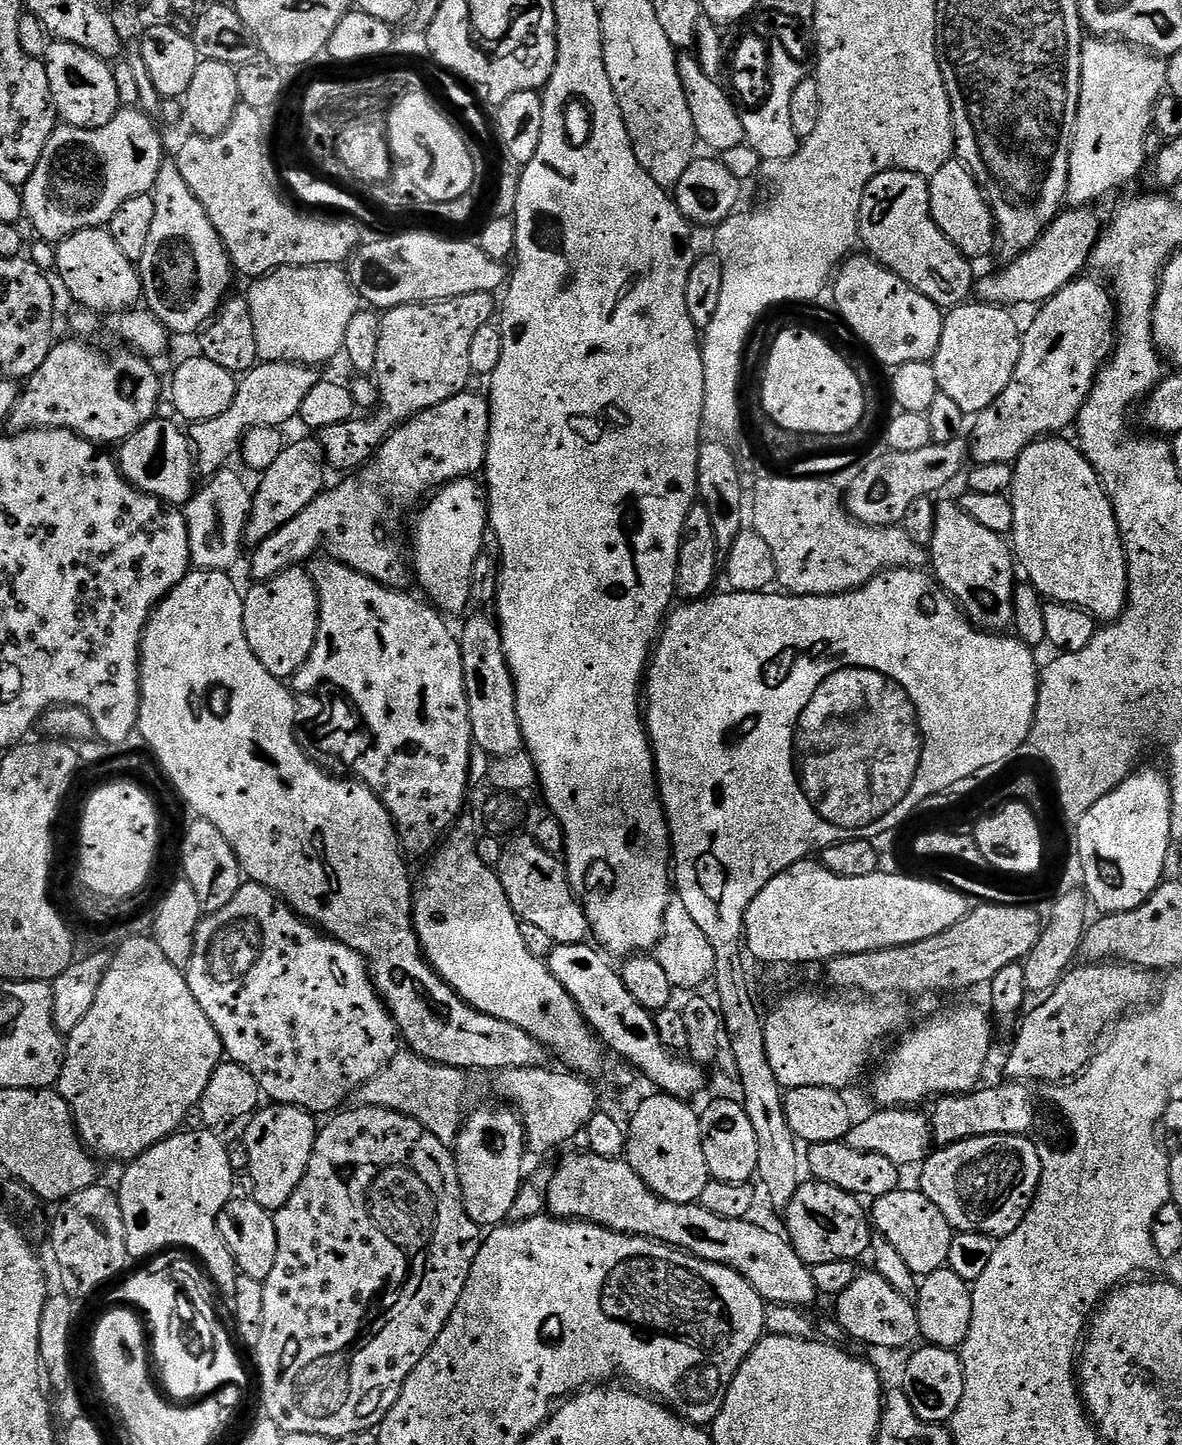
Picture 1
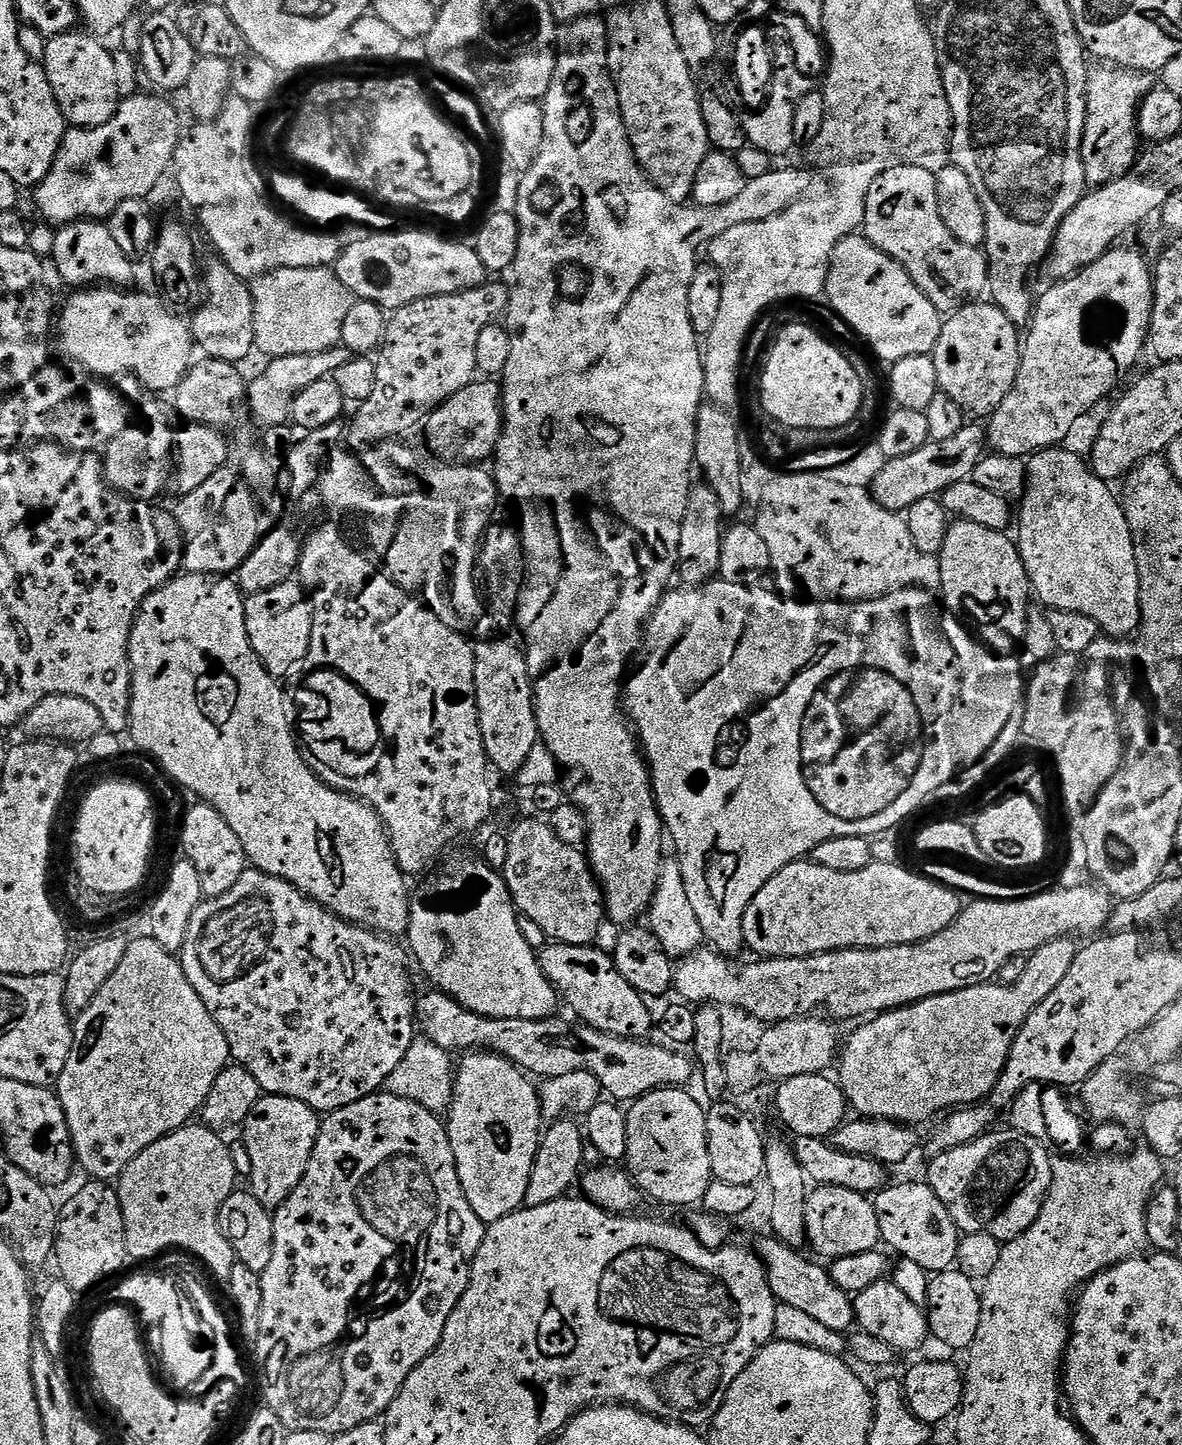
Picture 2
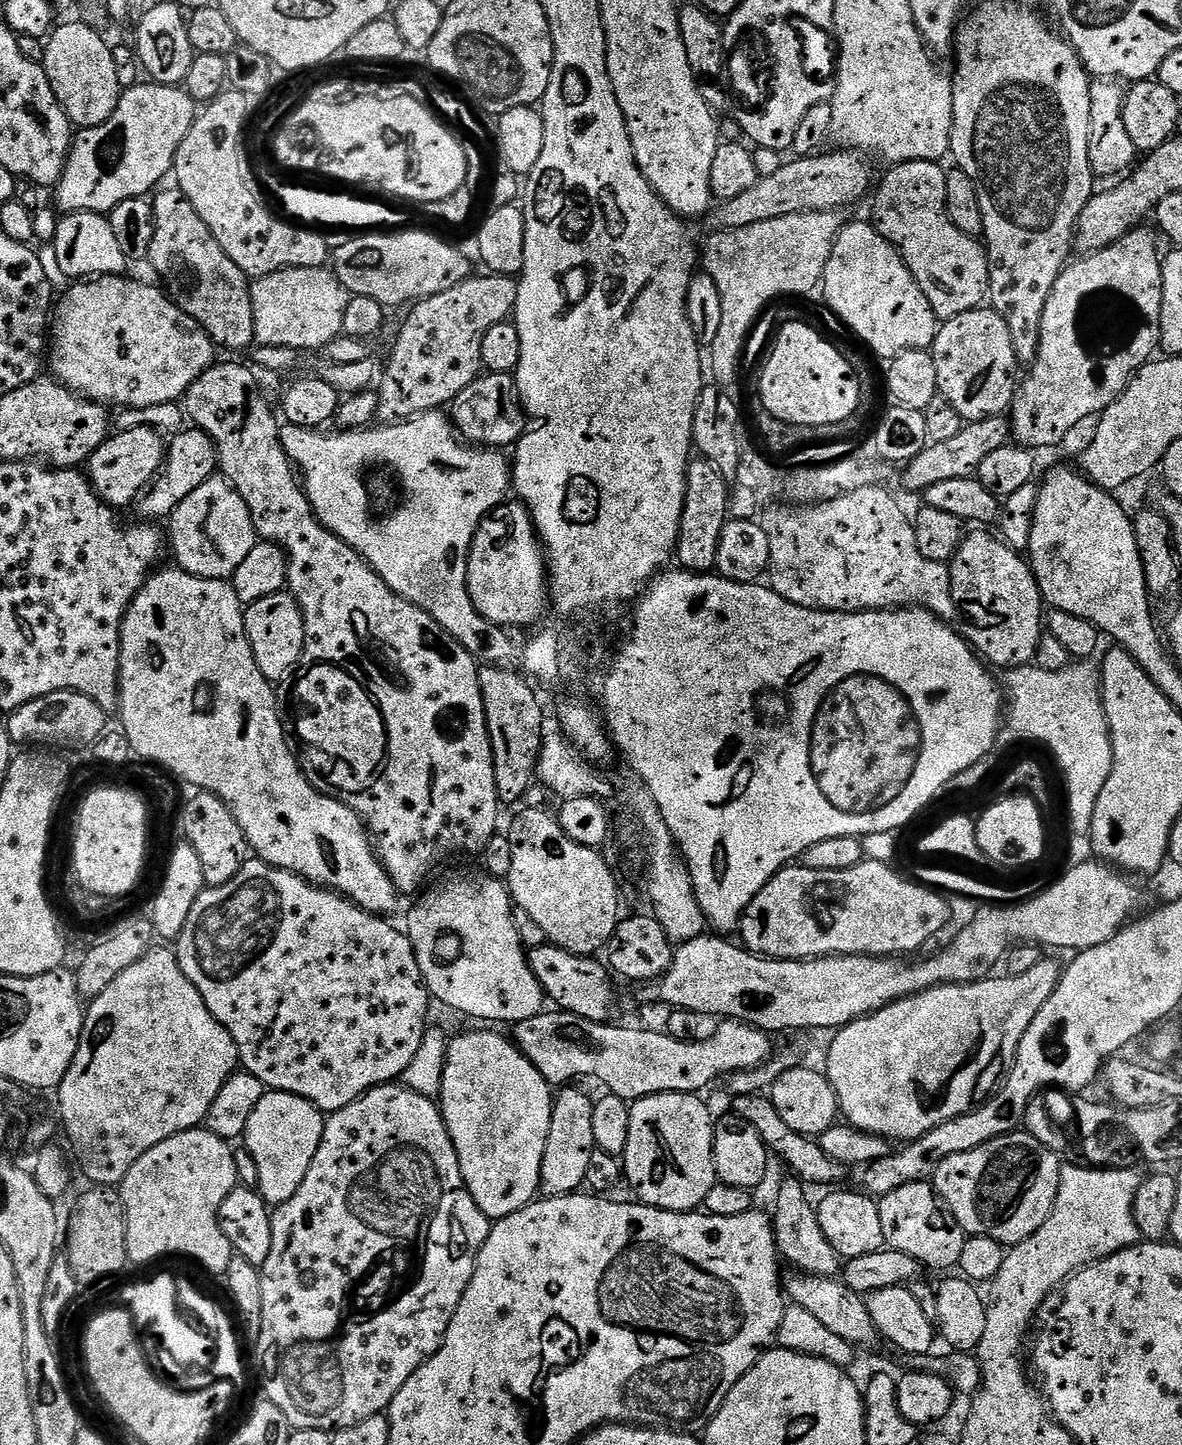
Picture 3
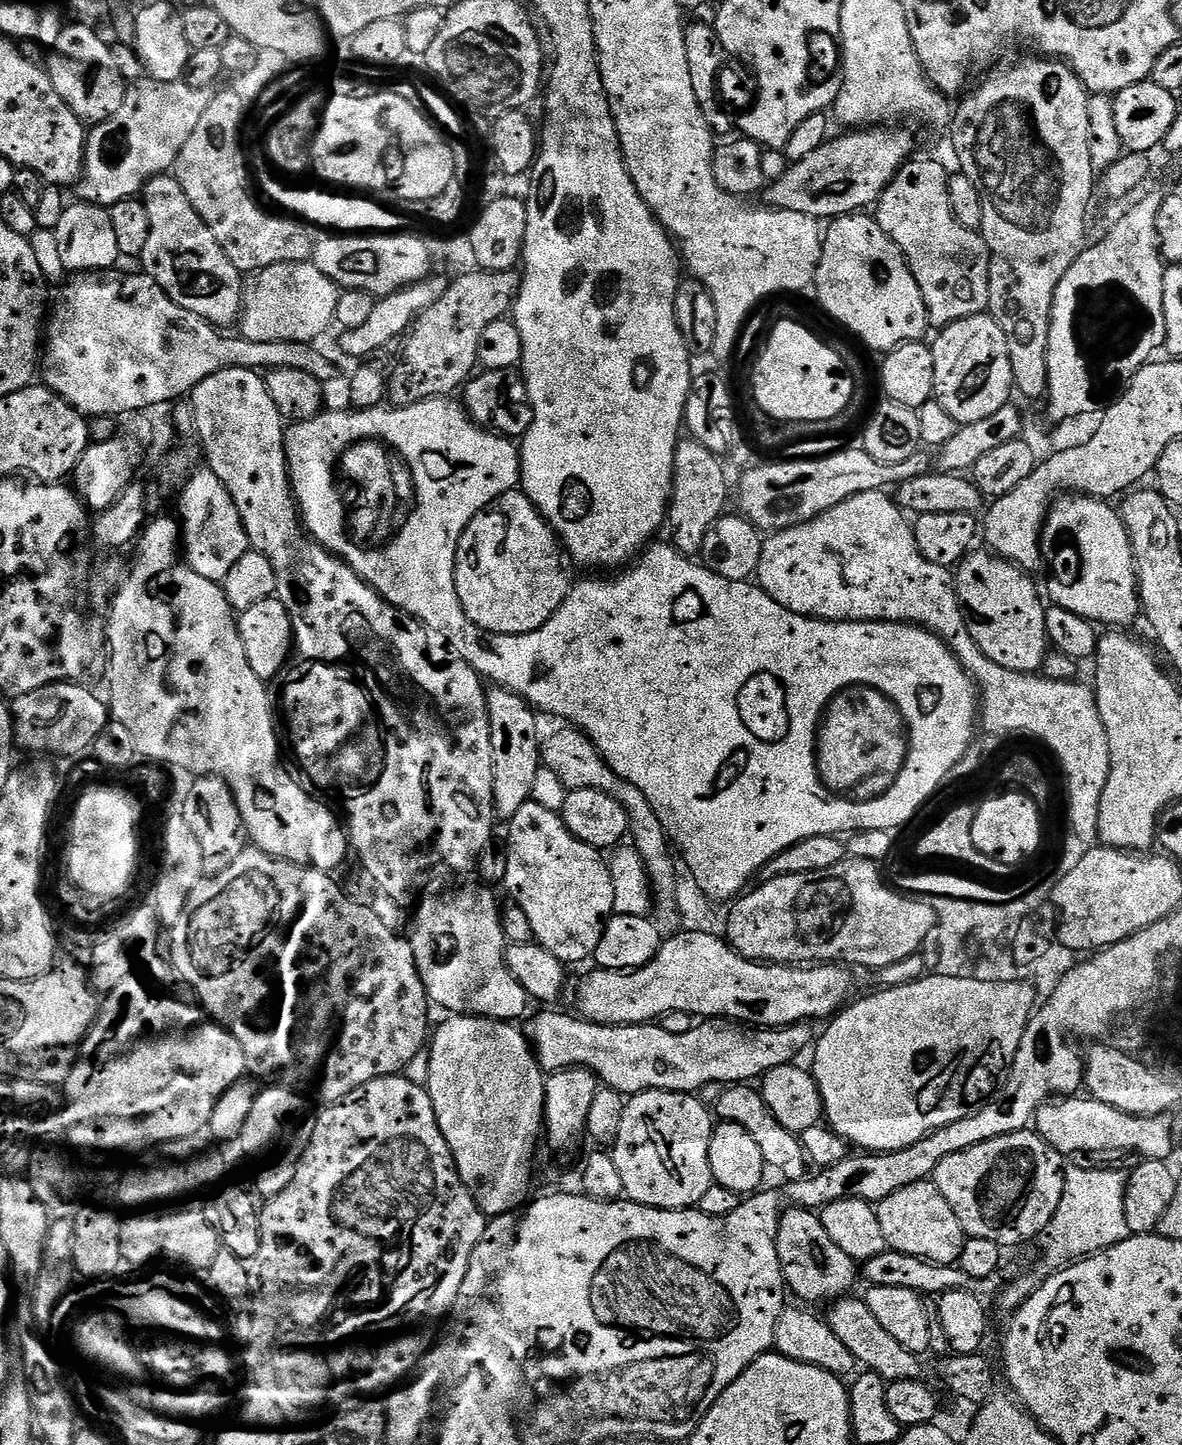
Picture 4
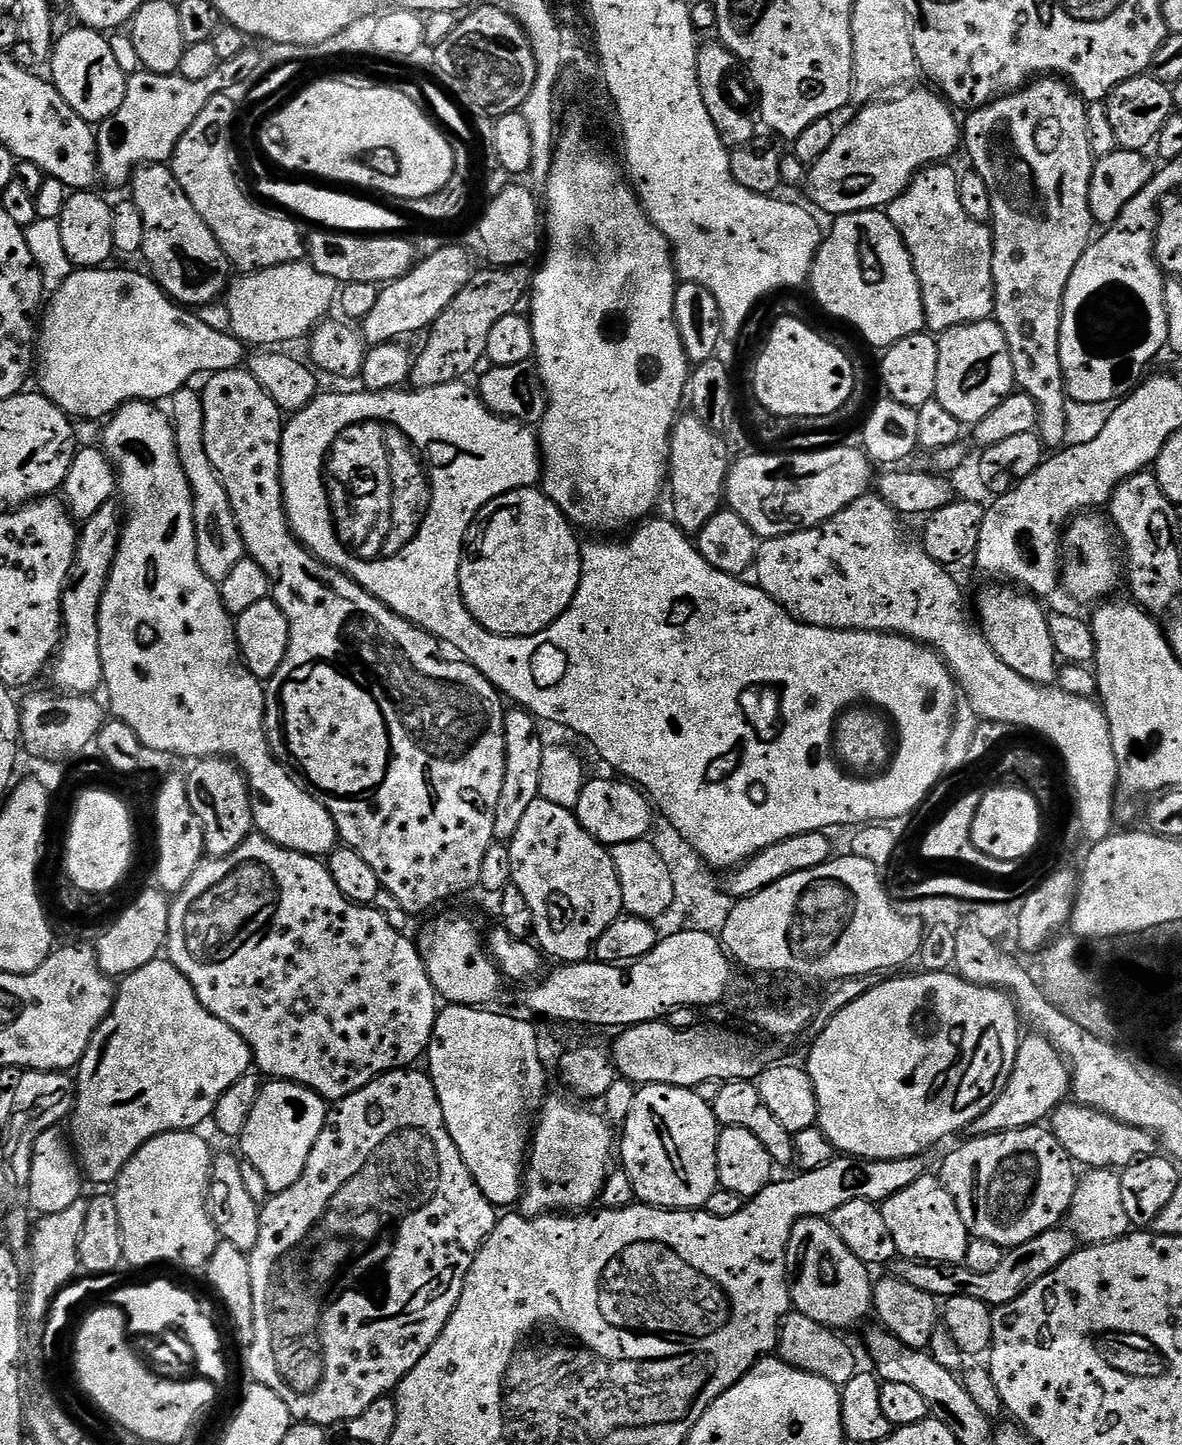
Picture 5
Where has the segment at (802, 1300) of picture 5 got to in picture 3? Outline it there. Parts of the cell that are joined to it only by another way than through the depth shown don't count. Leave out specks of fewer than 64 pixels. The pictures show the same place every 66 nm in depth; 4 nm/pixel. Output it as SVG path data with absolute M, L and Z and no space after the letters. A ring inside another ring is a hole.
M787 1178L776 1192L776 1209L771 1209L772 1229L776 1235L777 1253L793 1264L793 1269L809 1276L836 1276L842 1268L842 1257L830 1246L822 1228L818 1226L813 1201L808 1201L805 1185L795 1178Z

